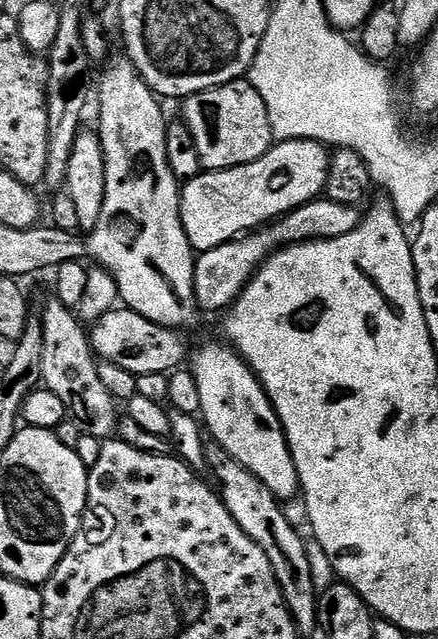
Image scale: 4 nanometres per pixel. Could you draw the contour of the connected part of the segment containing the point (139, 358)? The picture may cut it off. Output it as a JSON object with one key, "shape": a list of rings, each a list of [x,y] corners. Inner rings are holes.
{"shape":[[[128,309],[107,313],[91,327],[94,352],[104,362],[120,365],[137,376],[147,373],[163,375],[177,371],[184,364],[181,362],[184,359],[186,362],[187,359],[185,339],[181,335],[184,334],[180,330],[147,321],[147,317]]]}

